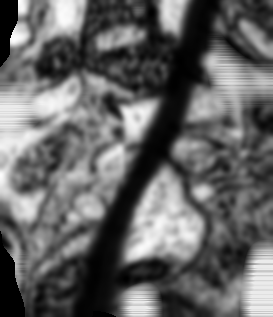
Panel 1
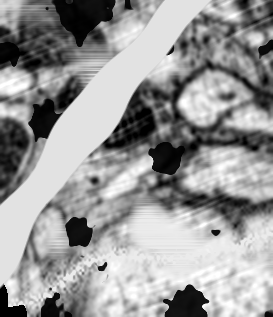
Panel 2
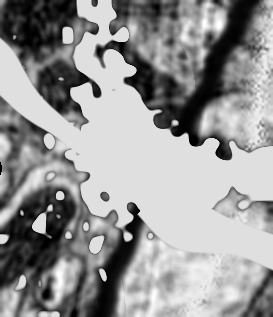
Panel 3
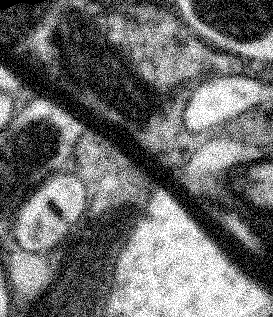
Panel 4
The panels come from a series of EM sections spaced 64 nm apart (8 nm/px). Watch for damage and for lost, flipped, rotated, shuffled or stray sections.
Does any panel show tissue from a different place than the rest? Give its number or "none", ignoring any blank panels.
none

